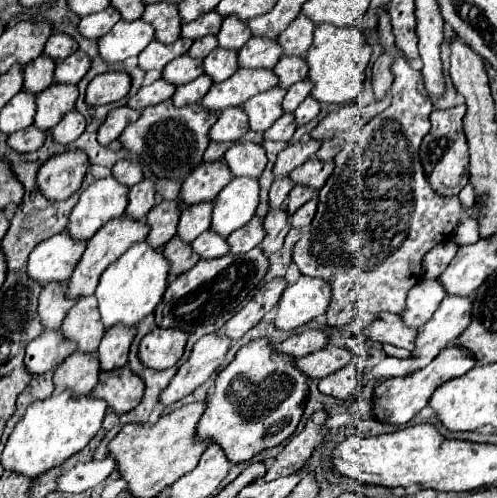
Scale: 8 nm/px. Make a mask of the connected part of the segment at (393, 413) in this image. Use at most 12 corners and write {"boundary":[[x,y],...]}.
{"boundary":[[457,344],[375,388],[375,418],[405,424],[477,360]]}

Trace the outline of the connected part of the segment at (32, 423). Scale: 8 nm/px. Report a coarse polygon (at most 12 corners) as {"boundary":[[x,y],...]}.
{"boundary":[[67,390],[33,402],[1,456],[35,480],[83,450],[107,404]]}

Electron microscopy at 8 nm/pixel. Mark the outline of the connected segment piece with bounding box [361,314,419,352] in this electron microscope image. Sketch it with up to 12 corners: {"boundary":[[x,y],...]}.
{"boundary":[[379,314],[361,332],[413,352],[419,330],[399,314]]}

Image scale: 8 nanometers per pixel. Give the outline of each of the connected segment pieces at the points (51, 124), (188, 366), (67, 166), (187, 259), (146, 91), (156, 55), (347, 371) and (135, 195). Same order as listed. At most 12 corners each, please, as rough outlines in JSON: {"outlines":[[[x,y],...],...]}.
{"outlines":[[[51,84],[37,96],[33,126],[51,132],[73,110],[77,86]],[[199,338],[159,400],[169,406],[205,384],[225,362],[231,338]],[[87,154],[49,158],[37,172],[47,200],[67,200],[83,182]],[[177,236],[165,244],[169,280],[187,272],[197,254]],[[165,80],[141,88],[127,106],[143,110],[169,100],[175,86]],[[179,38],[165,46],[155,40],[139,54],[139,68],[163,70],[187,54],[193,42]],[[355,364],[325,376],[319,390],[347,400],[359,388],[361,370]],[[141,180],[129,190],[125,214],[143,220],[155,206],[151,180]]]}

